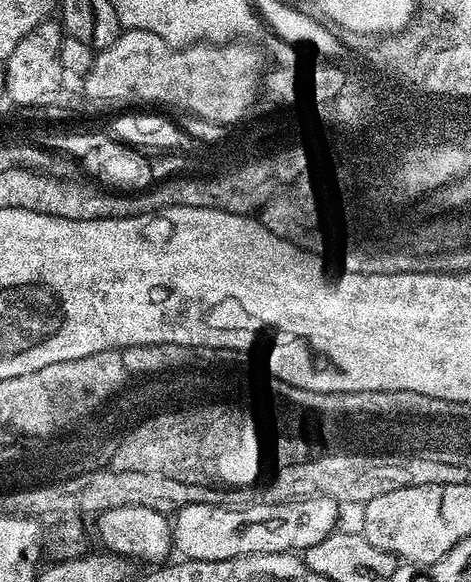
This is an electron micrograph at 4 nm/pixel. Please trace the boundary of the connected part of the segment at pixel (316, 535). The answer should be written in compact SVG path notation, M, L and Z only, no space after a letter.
M300 498L292 503L254 504L250 508L226 508L216 504L188 504L173 515L174 550L183 559L232 560L249 554L305 552L335 533L339 499Z

